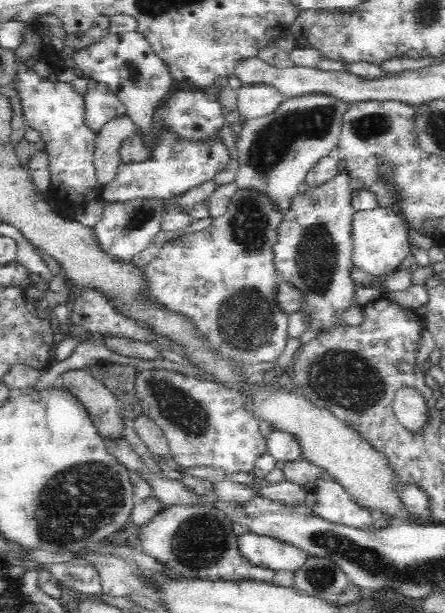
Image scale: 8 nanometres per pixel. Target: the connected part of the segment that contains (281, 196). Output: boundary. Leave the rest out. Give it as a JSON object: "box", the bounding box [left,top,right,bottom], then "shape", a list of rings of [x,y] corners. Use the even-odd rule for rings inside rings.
{"box":[233,94,345,216],"shape":[[[313,94],[284,99],[275,112],[253,118],[244,118],[242,128],[237,132],[235,152],[237,152],[237,176],[233,183],[238,190],[251,190],[269,200],[275,212],[283,216],[289,212],[292,200],[297,196],[299,186],[319,160],[336,151],[340,137],[341,117],[345,102],[328,96]]]}

